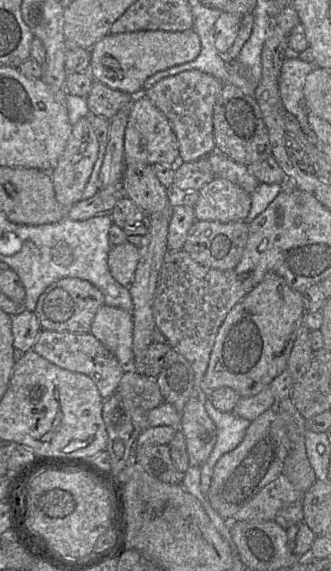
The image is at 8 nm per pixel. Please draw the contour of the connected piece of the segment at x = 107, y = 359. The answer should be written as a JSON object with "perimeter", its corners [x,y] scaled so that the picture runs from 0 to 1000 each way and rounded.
{"perimeter":[[[127,576],[100,611],[112,620],[181,644],[251,653],[272,660],[311,699],[329,697],[350,687],[384,648],[363,637],[350,623],[275,581],[218,583]]]}

